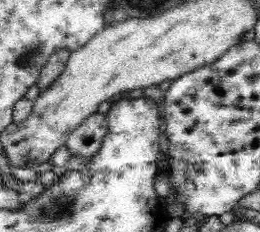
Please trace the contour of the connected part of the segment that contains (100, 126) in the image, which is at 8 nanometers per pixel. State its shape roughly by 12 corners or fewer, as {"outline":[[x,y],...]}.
{"outline":[[92,112],[68,137],[71,156],[96,154],[106,113]]}

